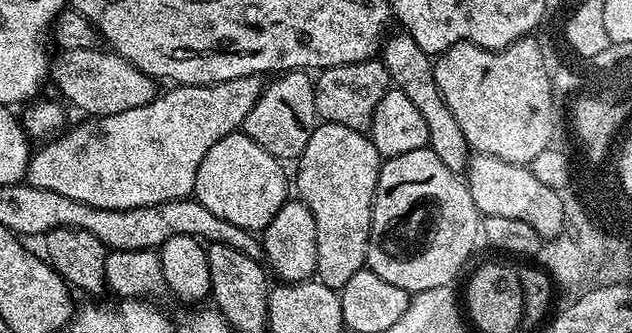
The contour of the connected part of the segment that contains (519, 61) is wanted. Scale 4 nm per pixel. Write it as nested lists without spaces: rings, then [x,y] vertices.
[[[530,35],[504,49],[484,49],[459,41],[434,61],[436,85],[458,119],[469,150],[525,166],[535,157],[534,137],[540,137],[540,125],[544,125],[544,113],[534,113],[534,77],[542,71],[546,71],[546,63],[540,64]]]

